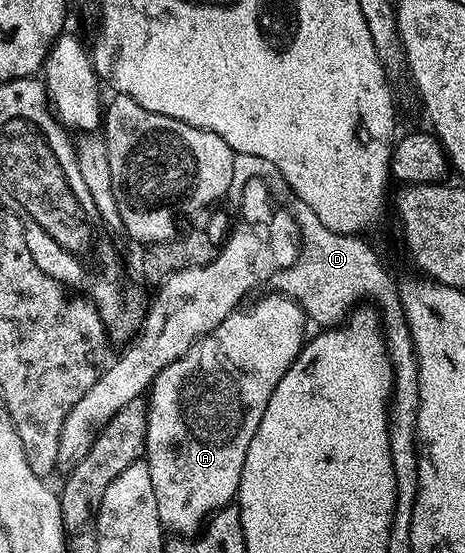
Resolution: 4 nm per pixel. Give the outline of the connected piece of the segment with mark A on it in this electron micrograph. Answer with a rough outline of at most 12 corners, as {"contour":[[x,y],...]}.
{"contour":[[275,291],[146,394],[168,534],[236,500],[245,451],[305,344]]}

